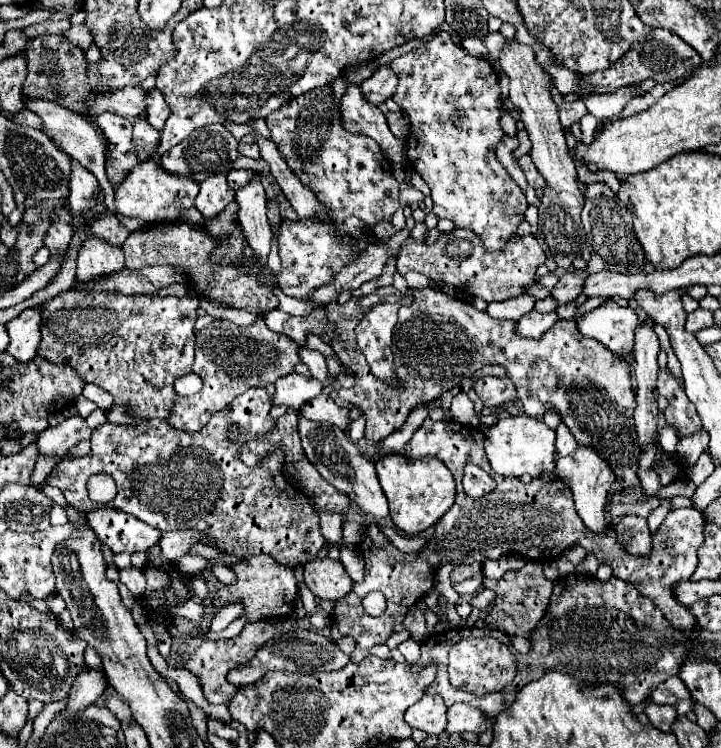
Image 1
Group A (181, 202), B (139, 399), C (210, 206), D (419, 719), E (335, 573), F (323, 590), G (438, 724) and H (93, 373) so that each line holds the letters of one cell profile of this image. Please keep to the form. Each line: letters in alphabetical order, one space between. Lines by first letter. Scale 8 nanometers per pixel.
A
B H
C
D G
E F

